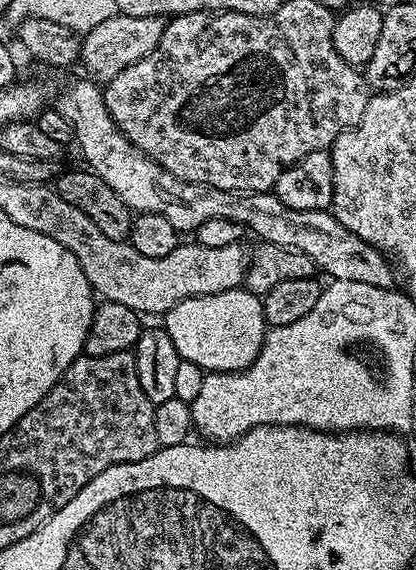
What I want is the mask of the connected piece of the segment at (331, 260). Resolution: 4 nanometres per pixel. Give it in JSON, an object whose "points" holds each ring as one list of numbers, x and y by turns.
{"points":[[93,80,74,81,56,101,56,107,74,132,74,141,87,161,89,172,94,173,135,214,155,213,164,215,172,227,180,231,193,231,207,219,232,219,258,236,259,242,278,245,281,249,295,249,312,259,315,270,327,273,336,281,372,283,372,287,391,288,396,281,396,269,376,247,372,247,360,235,352,235,335,219,333,212,292,211,284,207,273,191,265,193,236,193,232,189,217,189,211,185,194,185,181,181,176,175,164,171,140,147,136,147,116,127,106,106,106,94,101,84]]}

